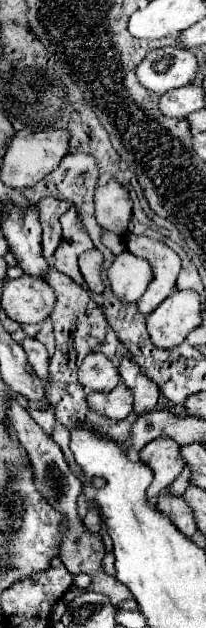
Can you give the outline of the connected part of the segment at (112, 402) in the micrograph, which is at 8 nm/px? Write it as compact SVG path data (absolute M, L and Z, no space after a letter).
M123 381L111 391L93 391L87 395L91 409L105 413L111 419L125 419L133 411L133 393Z

